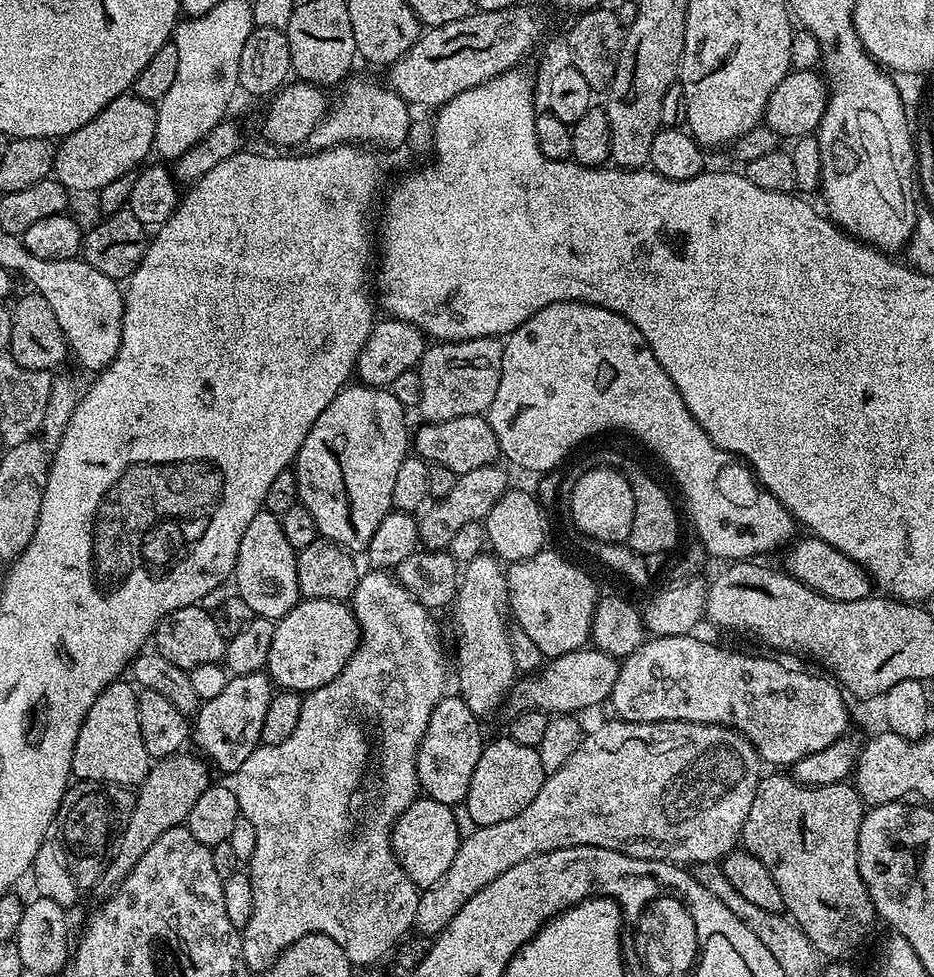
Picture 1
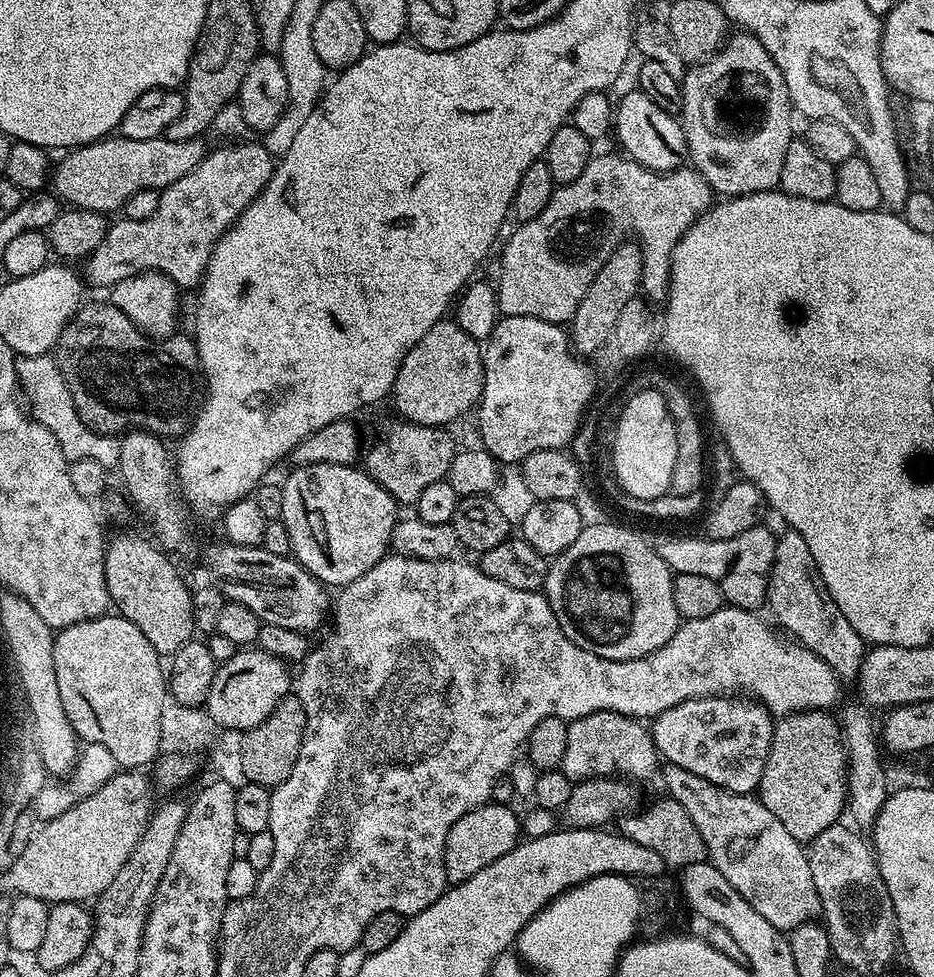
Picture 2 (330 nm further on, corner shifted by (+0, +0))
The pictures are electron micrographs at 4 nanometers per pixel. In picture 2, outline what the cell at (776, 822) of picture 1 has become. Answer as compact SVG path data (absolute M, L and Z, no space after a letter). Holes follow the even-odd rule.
M813 710L811 712L791 712L789 716L779 717L779 719L775 721L772 730L770 750L768 751L768 756L764 760L764 773L760 779L758 799L766 806L766 809L770 810L770 812L778 818L779 822L782 822L783 826L786 826L786 829L789 830L790 834L801 842L813 841L815 837L822 834L827 827L837 823L842 817L840 815L845 815L846 812L846 805L848 803L848 753L844 742L841 721L837 719L837 717L835 720L832 715L833 713L828 710Z

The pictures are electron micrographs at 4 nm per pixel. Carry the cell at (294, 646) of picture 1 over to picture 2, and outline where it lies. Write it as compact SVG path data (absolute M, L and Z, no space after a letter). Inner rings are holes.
M237 650L234 658L230 658L216 669L206 705L209 719L221 729L233 728L236 734L243 734L249 728L258 726L258 722L268 717L270 710L274 710L274 706L278 706L278 702L282 702L282 698L289 695L294 684L294 676L288 672L291 672L289 665L270 654L259 650Z

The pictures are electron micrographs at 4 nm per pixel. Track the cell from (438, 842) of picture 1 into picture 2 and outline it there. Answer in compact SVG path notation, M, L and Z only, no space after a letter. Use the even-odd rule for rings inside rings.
M489 802L462 814L454 826L450 826L450 834L446 834L446 874L449 885L466 882L466 878L474 878L478 870L486 870L490 862L498 862L502 854L513 852L521 843L521 817L511 812L507 804Z

